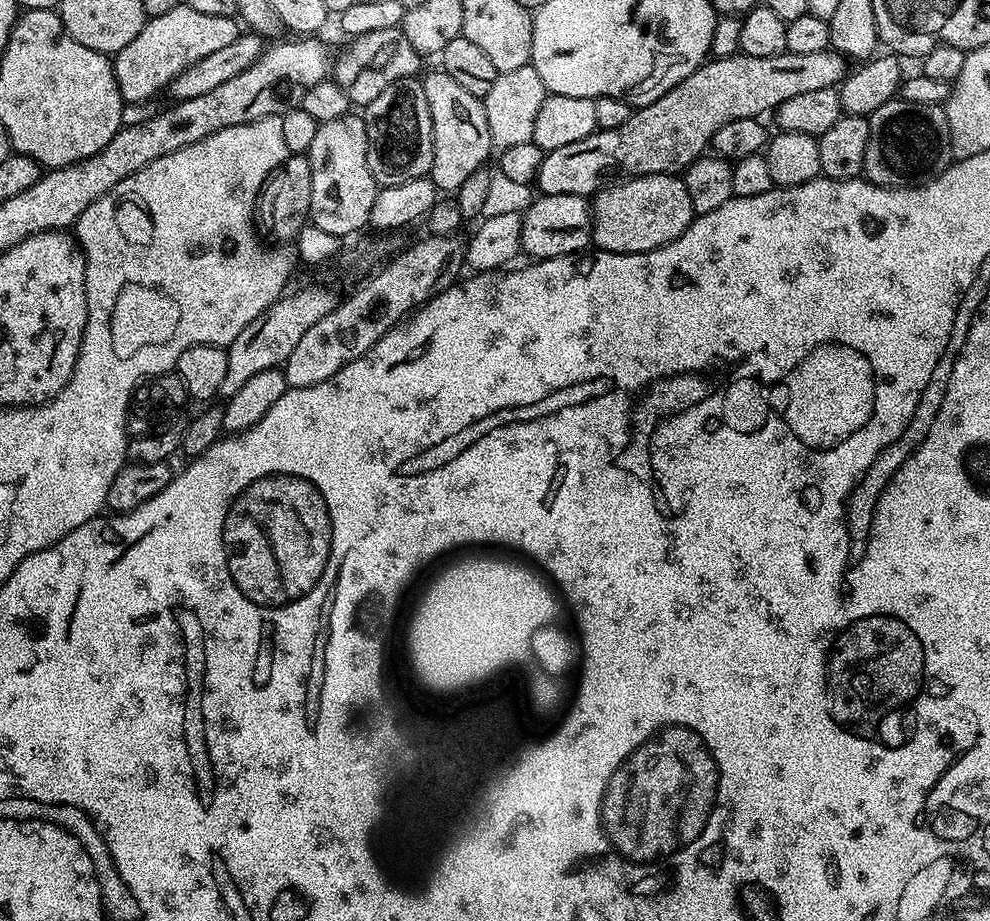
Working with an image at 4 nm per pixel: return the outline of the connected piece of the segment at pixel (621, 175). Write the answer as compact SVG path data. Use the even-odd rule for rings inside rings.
M831 50L818 54L794 54L790 51L779 52L770 58L754 58L737 54L709 59L694 70L678 86L666 90L662 98L650 102L645 108L636 108L622 122L622 126L601 128L591 132L582 142L570 142L570 146L562 146L553 152L544 154L544 161L538 170L534 184L540 187L543 195L574 194L591 198L597 191L613 182L619 182L634 176L650 174L680 174L701 156L711 145L714 134L726 126L726 122L734 122L734 118L764 118L775 113L786 98L795 98L798 94L810 94L810 90L826 90L843 84L850 71L850 64L845 57Z

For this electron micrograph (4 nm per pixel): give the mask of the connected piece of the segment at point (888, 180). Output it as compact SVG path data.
M894 98L868 117L870 138L866 142L863 175L883 188L918 188L929 184L954 163L950 126L939 104L915 104Z

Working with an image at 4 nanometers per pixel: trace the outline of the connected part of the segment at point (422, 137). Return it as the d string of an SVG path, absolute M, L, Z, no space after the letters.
M419 79L395 80L374 102L370 102L363 109L362 119L368 135L368 161L370 174L374 174L377 185L398 186L402 182L410 182L419 176L428 176L432 171L432 123L430 110L426 106L426 94L423 83Z

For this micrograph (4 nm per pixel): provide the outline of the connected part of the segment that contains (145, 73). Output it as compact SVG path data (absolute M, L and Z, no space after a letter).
M187 2L177 8L168 8L156 17L145 19L142 30L130 46L115 53L116 81L122 98L129 104L140 104L151 96L164 92L172 80L178 78L187 67L202 58L209 57L214 50L222 50L234 38L242 34L242 28L232 16L202 14Z

